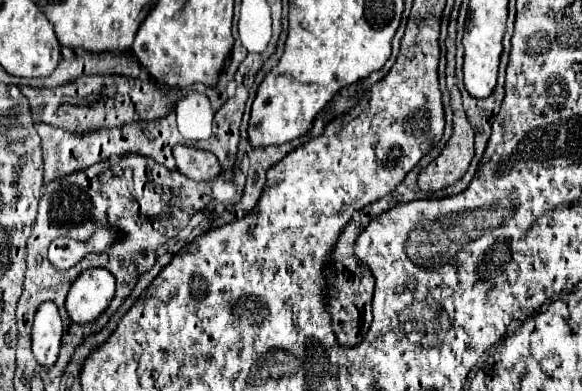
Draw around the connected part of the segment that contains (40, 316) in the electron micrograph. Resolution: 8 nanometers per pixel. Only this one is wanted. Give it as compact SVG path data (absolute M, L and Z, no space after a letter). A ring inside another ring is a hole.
M44 302L38 308L32 326L32 352L42 366L54 366L62 344L62 332L64 328L58 308L52 302Z

